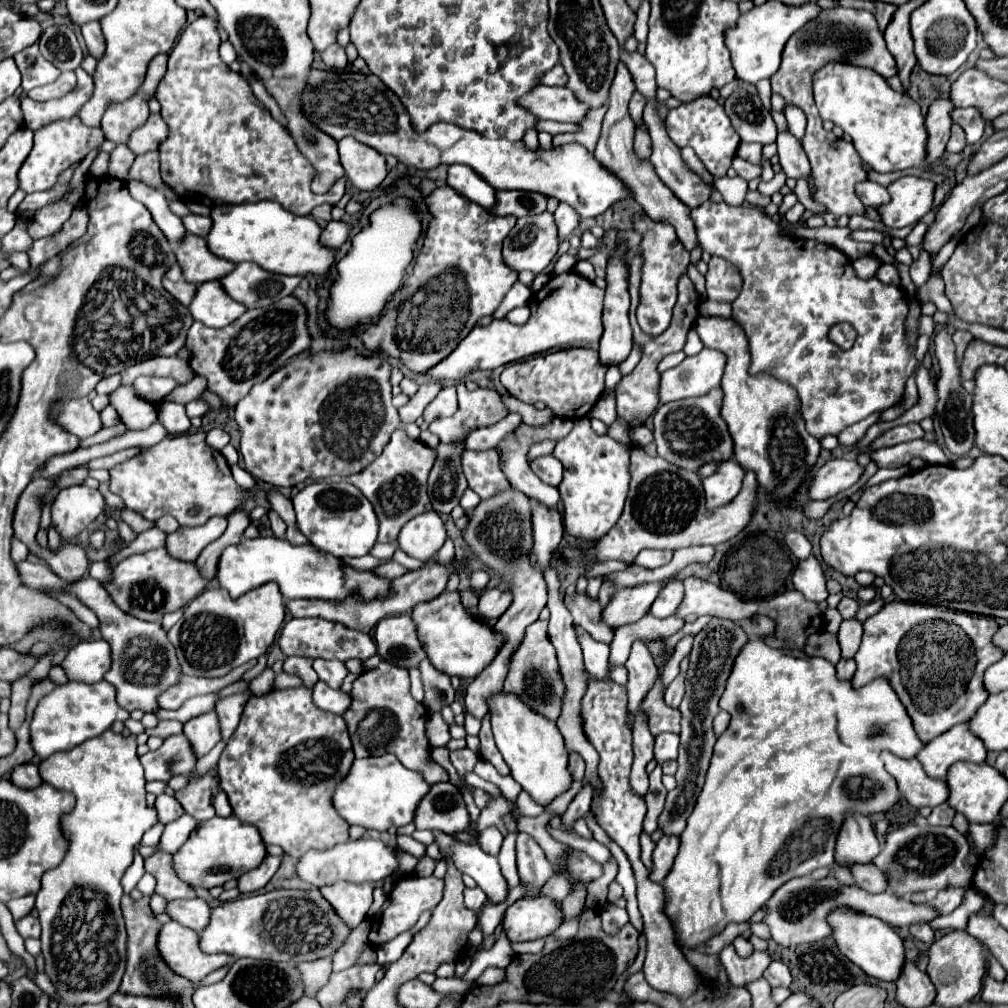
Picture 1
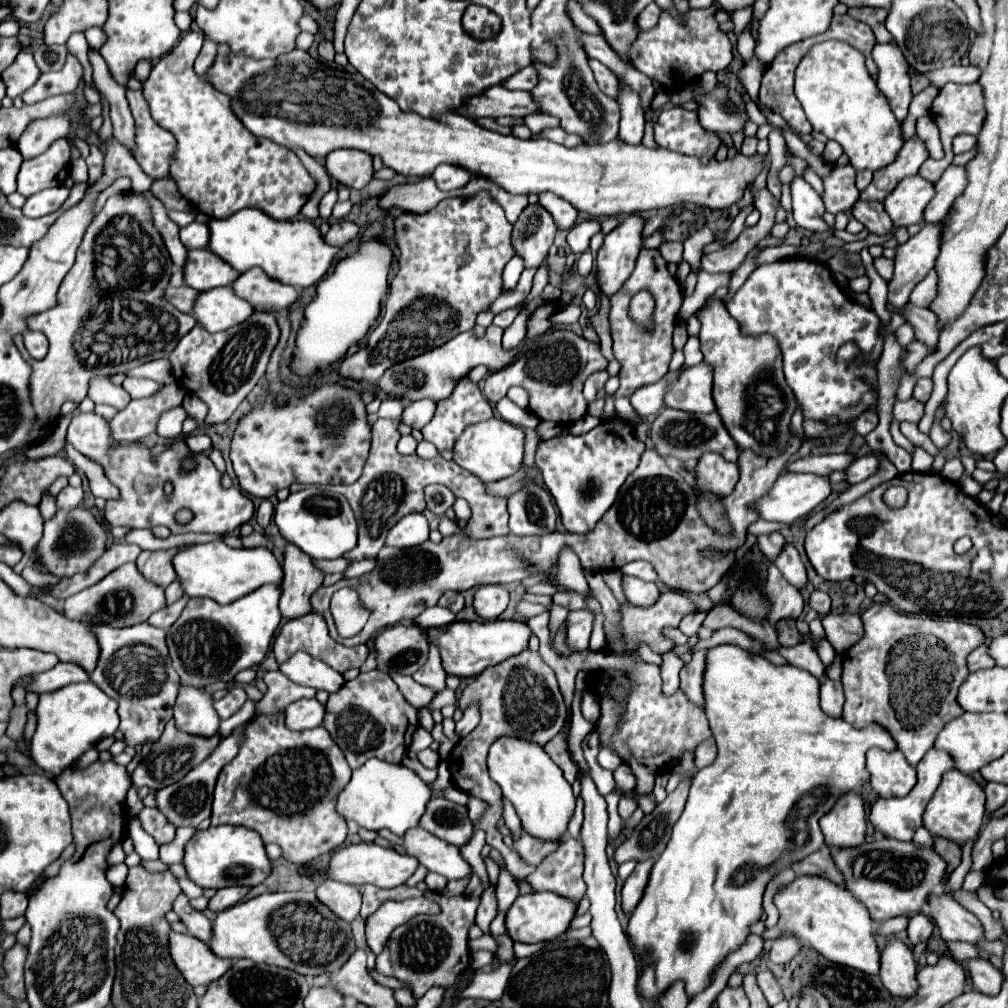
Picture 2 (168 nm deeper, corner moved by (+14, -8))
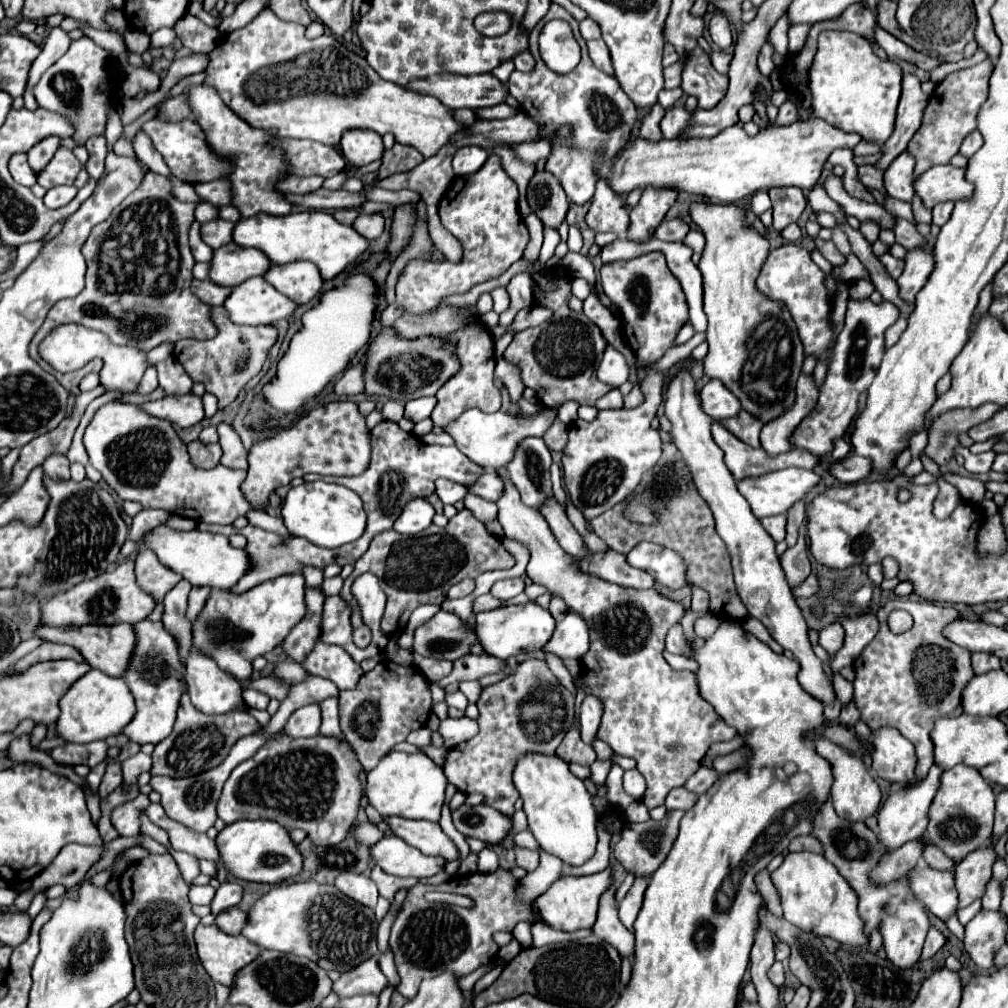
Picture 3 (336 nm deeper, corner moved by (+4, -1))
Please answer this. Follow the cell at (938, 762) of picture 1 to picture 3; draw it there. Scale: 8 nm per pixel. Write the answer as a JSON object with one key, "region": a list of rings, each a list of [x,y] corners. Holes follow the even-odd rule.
{"region":[[[933,765],[929,775],[917,783],[917,785],[911,785],[907,789],[897,789],[893,791],[887,799],[885,799],[885,807],[881,805],[879,813],[877,813],[877,819],[879,819],[879,827],[877,827],[877,833],[879,833],[879,839],[883,841],[883,845],[887,845],[891,851],[901,847],[903,843],[907,841],[913,841],[913,839],[919,839],[923,837],[925,829],[927,829],[927,819],[929,819],[929,805],[939,789],[939,779],[941,779],[941,773],[943,773],[943,767],[939,765]]]}

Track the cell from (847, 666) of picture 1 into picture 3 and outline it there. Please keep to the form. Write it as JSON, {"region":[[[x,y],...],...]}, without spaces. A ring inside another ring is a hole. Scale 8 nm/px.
{"region":[[[851,701],[849,705],[845,705],[845,707],[841,709],[839,721],[841,721],[843,725],[849,725],[849,727],[853,727],[853,725],[859,721],[859,711],[857,711],[857,707],[855,707],[855,701]]]}

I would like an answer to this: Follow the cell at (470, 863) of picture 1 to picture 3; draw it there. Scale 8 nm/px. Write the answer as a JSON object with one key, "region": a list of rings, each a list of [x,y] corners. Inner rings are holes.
{"region":[[[389,817],[387,819],[391,831],[407,841],[409,845],[417,847],[425,855],[439,855],[447,861],[457,861],[459,851],[455,843],[441,831],[439,823],[433,821],[411,821],[403,817]]]}

